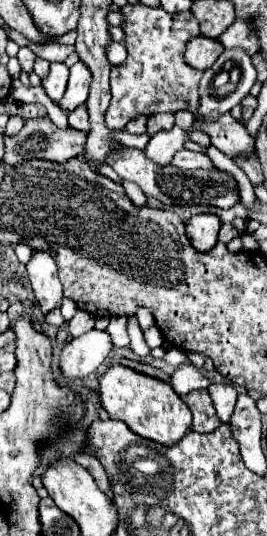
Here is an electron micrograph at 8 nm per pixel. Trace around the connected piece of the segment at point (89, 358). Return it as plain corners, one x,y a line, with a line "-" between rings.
92,329
68,341
60,353
60,367
66,379
86,379
96,373
112,349
112,339
106,331

